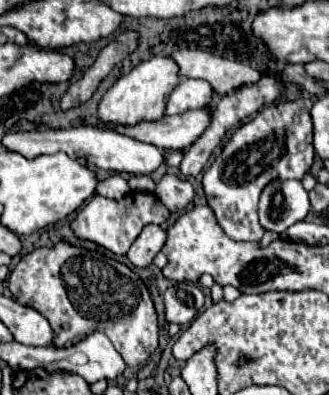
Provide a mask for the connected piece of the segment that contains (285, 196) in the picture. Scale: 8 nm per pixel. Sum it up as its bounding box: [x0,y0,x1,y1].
[259,180,311,232]

